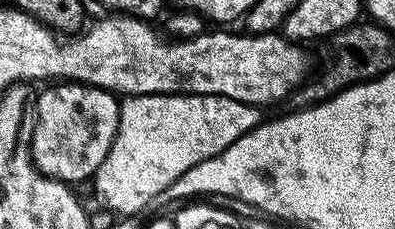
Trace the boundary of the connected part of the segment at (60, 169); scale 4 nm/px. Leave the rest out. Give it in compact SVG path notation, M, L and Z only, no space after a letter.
M51 83L43 94L34 98L35 130L31 136L31 161L47 177L58 181L90 182L116 137L120 117L120 100L105 89L78 83Z

